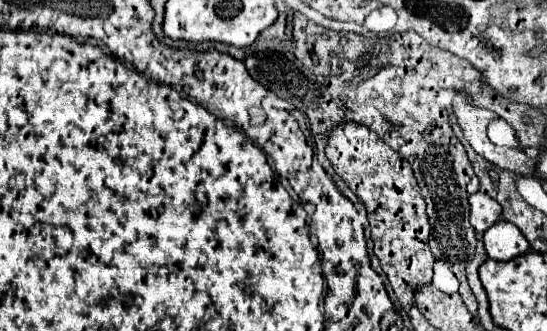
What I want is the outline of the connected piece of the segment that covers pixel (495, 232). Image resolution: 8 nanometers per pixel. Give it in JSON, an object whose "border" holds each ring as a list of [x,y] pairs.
{"border":[[[505,220],[495,222],[483,238],[485,250],[489,254],[489,258],[493,260],[513,260],[515,256],[521,256],[529,250],[529,242],[525,240],[525,236],[521,234],[521,230]]]}

